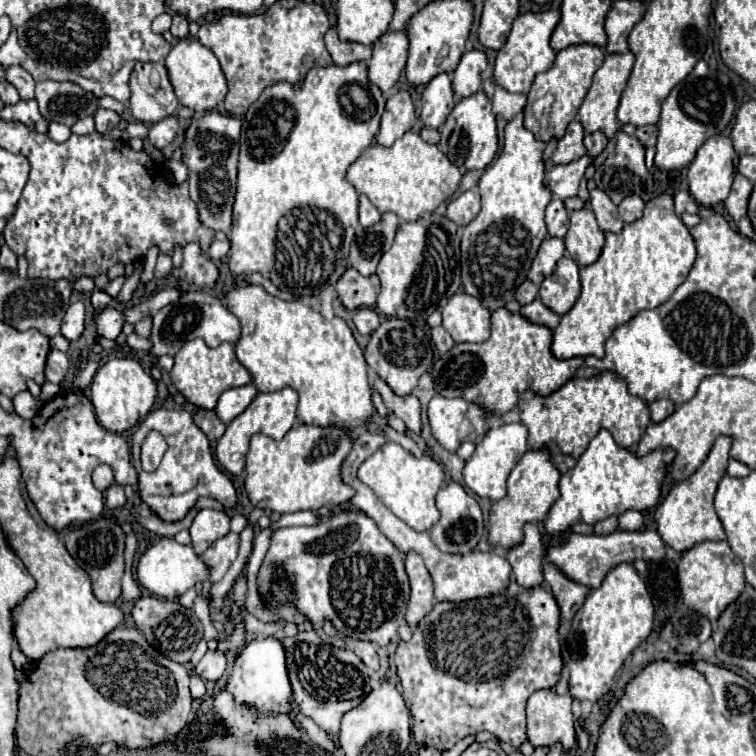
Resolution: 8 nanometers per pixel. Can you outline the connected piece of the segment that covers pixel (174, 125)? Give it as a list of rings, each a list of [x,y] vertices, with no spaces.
[[[168,116],[160,122],[156,122],[154,126],[150,126],[150,134],[148,134],[148,140],[156,146],[156,148],[166,148],[168,144],[174,142],[176,134],[178,134],[178,128],[180,128],[180,122],[178,122],[178,116]]]

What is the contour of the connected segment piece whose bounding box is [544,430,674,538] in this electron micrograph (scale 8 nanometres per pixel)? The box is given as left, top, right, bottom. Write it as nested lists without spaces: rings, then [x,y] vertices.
[[[600,430],[590,442],[586,452],[578,458],[576,466],[560,478],[560,498],[552,506],[544,528],[550,536],[568,532],[574,524],[596,524],[610,516],[620,516],[626,510],[648,510],[658,504],[660,488],[666,476],[666,466],[672,462],[674,452],[654,450],[642,458],[636,458],[626,448],[620,448],[608,430]]]

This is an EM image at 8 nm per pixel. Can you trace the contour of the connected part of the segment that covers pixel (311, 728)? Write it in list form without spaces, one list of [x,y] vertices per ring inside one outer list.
[[[296,714],[296,716],[294,716],[294,722],[298,722],[298,726],[306,732],[306,736],[308,736],[314,744],[318,744],[320,748],[324,748],[324,750],[328,750],[328,752],[334,752],[334,742],[328,738],[326,732],[322,732],[322,728],[318,728],[318,724],[316,724],[312,718],[302,716],[302,714]]]

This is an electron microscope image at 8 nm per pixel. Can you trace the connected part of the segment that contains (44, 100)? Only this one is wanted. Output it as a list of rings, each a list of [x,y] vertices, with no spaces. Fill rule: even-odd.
[[[36,82],[36,102],[48,122],[54,120],[64,126],[72,126],[80,118],[94,116],[96,100],[98,98],[92,92],[70,82]]]

